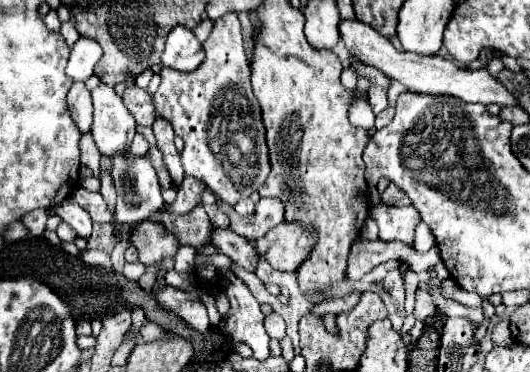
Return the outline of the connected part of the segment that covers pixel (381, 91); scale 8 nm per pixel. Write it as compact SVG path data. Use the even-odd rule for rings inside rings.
M352 58L350 66L356 70L358 78L368 78L370 80L370 90L368 90L368 98L370 98L370 106L374 110L374 114L380 114L386 106L388 106L388 88L390 88L390 78L384 76L382 72L378 72L376 68L370 68L366 64L362 64L360 60Z

